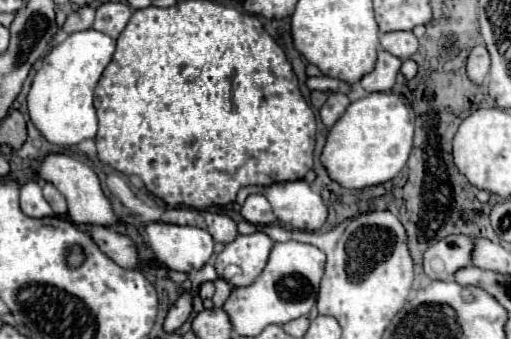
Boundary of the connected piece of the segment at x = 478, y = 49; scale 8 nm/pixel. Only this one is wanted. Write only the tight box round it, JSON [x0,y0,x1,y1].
[466,45,490,85]

